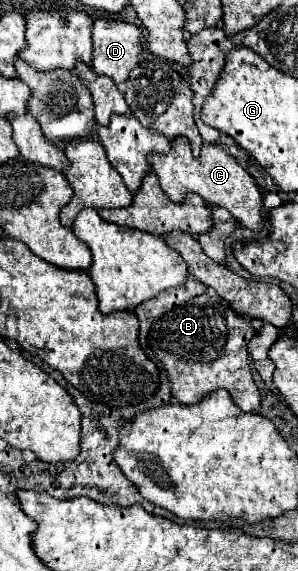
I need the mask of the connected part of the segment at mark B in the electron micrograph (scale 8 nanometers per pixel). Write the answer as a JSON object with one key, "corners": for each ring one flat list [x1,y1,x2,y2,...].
{"corners":[[215,292,201,294,161,316,149,334,149,346,171,378,173,398,181,404,199,404,219,388,231,392,243,412,257,412,259,388,253,382,247,344,255,336,249,320,235,314]]}

